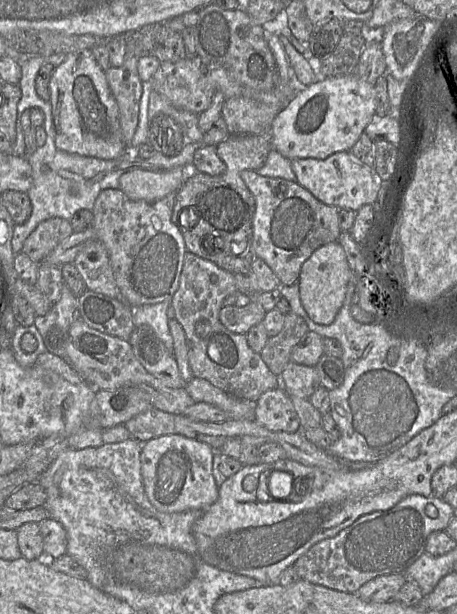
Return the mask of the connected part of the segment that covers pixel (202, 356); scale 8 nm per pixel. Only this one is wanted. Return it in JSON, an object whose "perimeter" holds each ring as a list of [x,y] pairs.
{"perimeter":[[[187,251],[179,287],[171,299],[171,306],[186,336],[193,376],[209,381],[236,398],[256,402],[263,393],[281,386],[281,383],[280,378],[268,369],[260,354],[249,347],[246,335],[229,331],[219,319],[224,300],[236,291],[233,274]]]}

